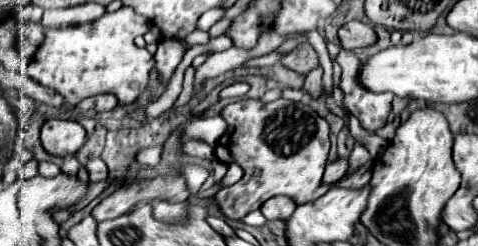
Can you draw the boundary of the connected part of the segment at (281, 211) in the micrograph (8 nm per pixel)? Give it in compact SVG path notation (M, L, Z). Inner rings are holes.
M275 196L275 198L269 198L263 206L261 206L261 212L267 220L283 220L287 222L287 218L291 218L291 212L295 210L295 200L287 198L287 196Z

